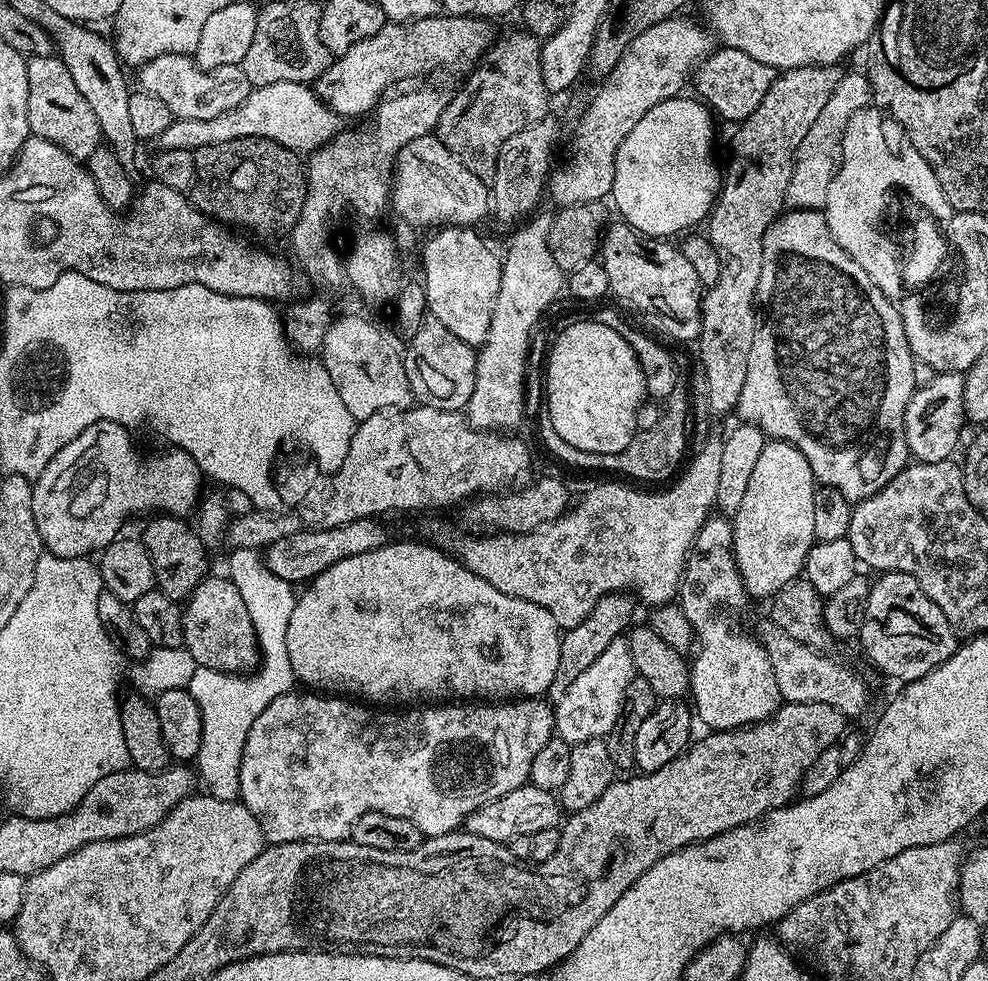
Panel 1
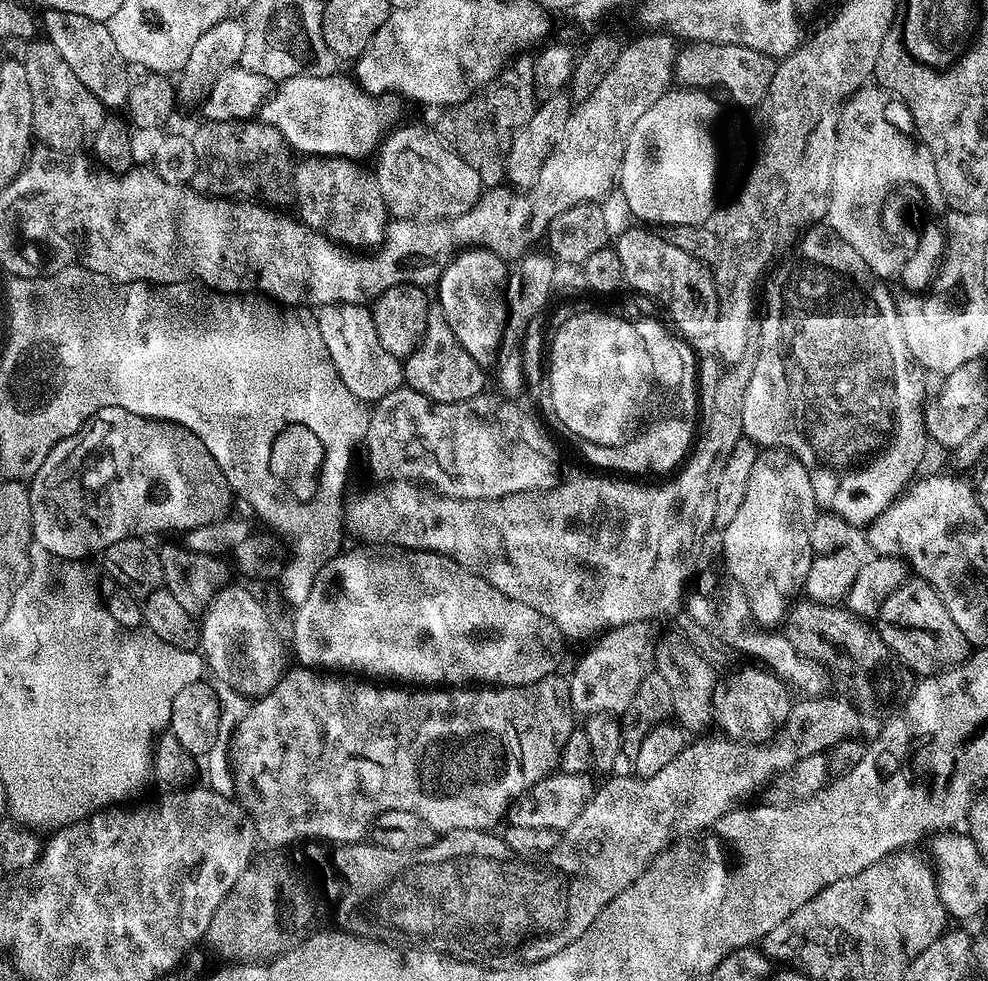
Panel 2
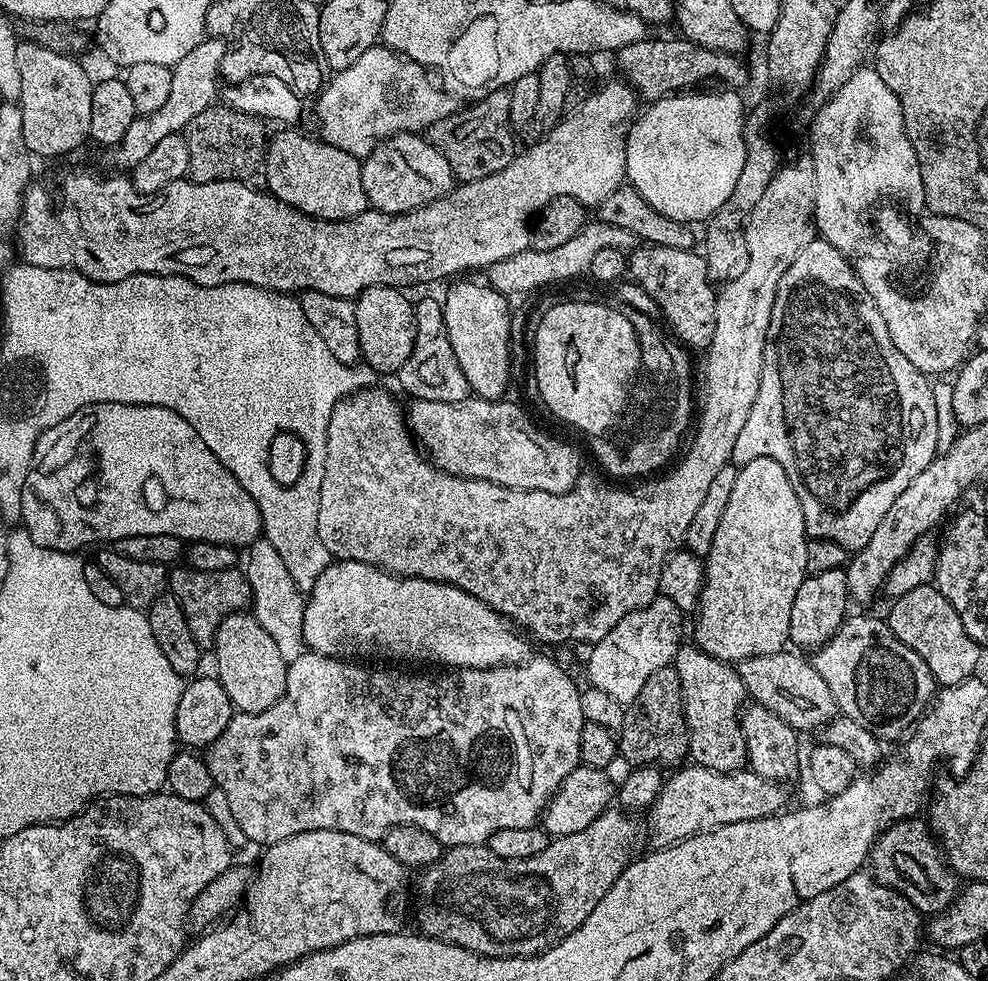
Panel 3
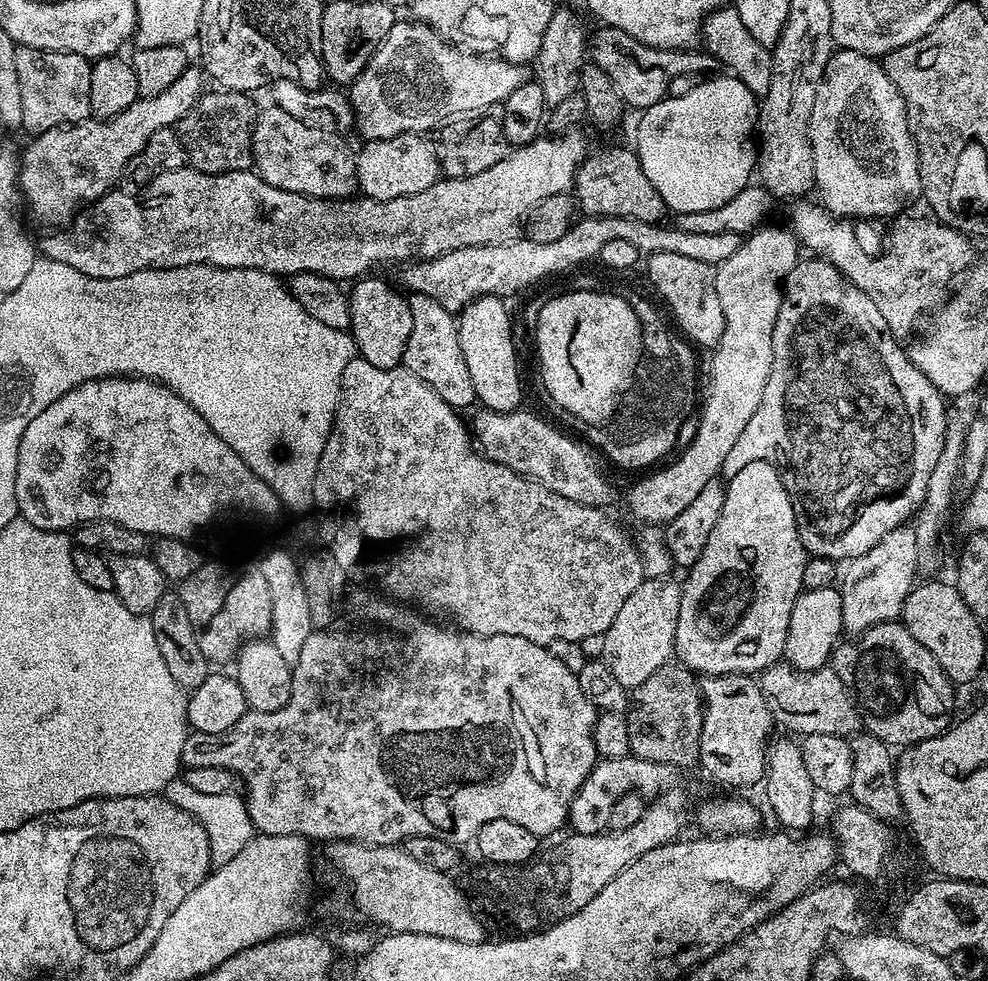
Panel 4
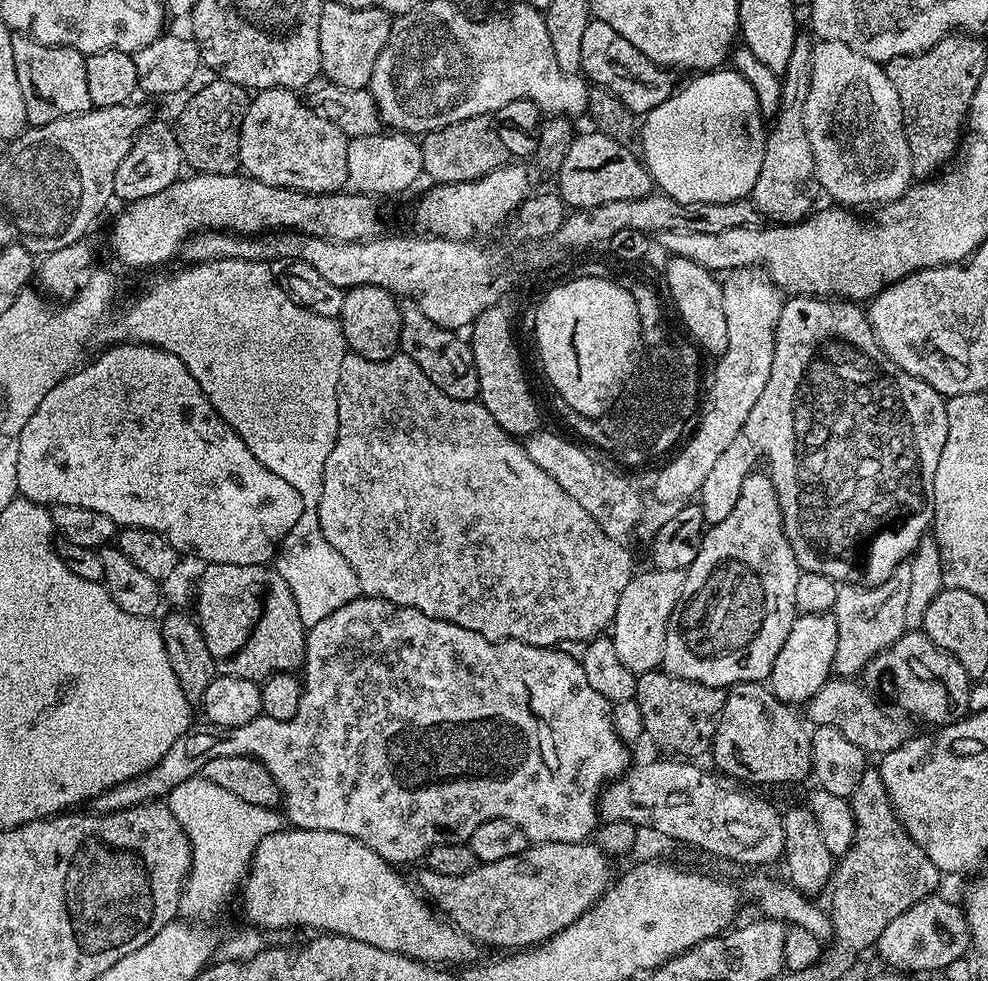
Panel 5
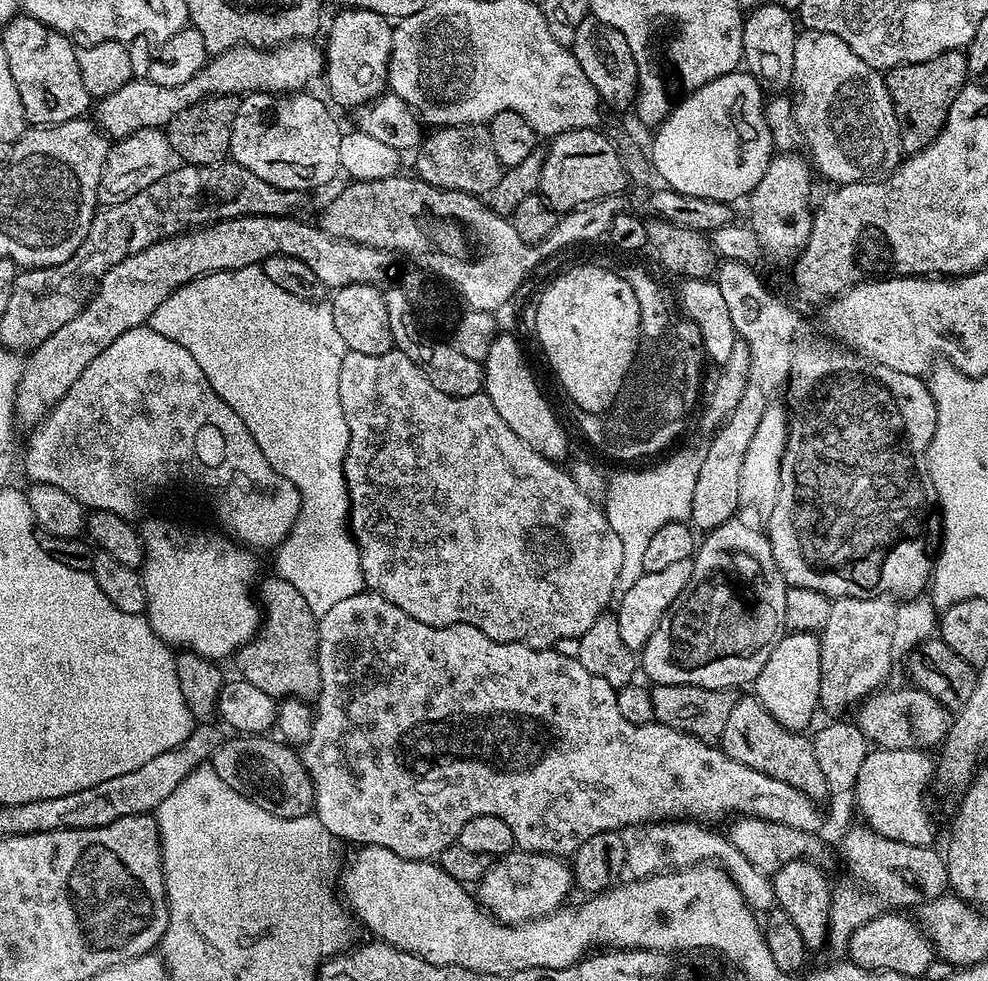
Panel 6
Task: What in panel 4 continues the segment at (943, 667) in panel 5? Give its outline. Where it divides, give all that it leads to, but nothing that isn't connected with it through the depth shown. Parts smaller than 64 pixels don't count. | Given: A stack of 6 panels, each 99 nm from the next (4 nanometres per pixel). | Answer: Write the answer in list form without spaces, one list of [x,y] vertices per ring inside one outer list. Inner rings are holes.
[[[887,620],[885,624],[867,628],[859,633],[858,638],[845,639],[836,645],[830,666],[854,697],[863,727],[893,749],[911,748],[918,742],[941,736],[953,723],[957,685],[953,684],[946,670],[942,670],[938,658],[934,658],[934,654],[930,654],[930,650],[926,650],[926,646],[922,646],[922,642],[918,642],[918,638],[914,638],[914,634],[910,634],[902,622]]]

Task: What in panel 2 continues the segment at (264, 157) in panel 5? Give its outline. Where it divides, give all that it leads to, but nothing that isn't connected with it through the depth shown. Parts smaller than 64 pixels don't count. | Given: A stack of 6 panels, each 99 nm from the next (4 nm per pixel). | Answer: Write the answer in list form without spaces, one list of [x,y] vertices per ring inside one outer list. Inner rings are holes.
[[[309,156],[291,169],[292,192],[296,195],[295,215],[316,232],[354,250],[366,250],[384,235],[390,223],[386,206],[377,196],[370,178],[354,160],[341,156]]]

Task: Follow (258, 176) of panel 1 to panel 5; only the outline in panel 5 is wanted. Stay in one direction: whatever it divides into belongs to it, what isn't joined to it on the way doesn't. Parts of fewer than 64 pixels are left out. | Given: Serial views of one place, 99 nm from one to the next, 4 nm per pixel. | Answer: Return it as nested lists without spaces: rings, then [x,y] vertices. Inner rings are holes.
[[[212,78],[209,84],[204,84],[184,104],[180,117],[174,120],[176,141],[180,147],[180,159],[188,164],[196,174],[226,174],[233,175],[240,168],[240,131],[242,130],[242,118],[248,109],[250,99],[249,89],[238,86],[229,80]]]

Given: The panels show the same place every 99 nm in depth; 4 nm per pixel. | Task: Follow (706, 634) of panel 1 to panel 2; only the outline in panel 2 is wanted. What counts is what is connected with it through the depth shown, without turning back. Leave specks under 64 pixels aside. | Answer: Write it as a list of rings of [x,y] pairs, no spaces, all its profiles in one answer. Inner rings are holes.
[[[748,668],[740,672],[728,685],[723,685],[714,704],[714,720],[725,737],[741,744],[764,746],[776,735],[788,711],[792,709],[793,697],[788,697],[789,689],[776,675],[766,670]]]

